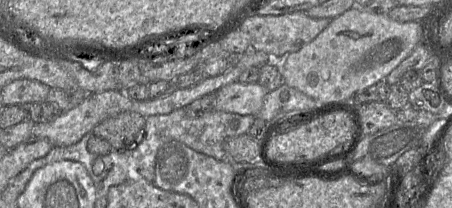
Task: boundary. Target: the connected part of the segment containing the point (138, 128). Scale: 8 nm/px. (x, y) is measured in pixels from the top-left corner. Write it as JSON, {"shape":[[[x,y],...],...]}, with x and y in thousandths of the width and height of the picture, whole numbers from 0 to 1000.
{"shape":[[[274,534],[237,563],[201,625],[204,649],[235,673],[248,721],[281,712],[319,635],[321,563],[294,534]]]}

